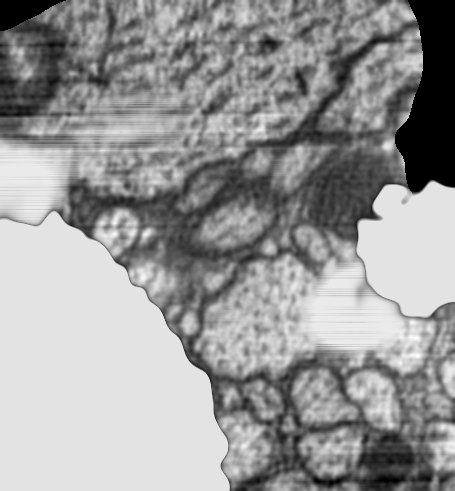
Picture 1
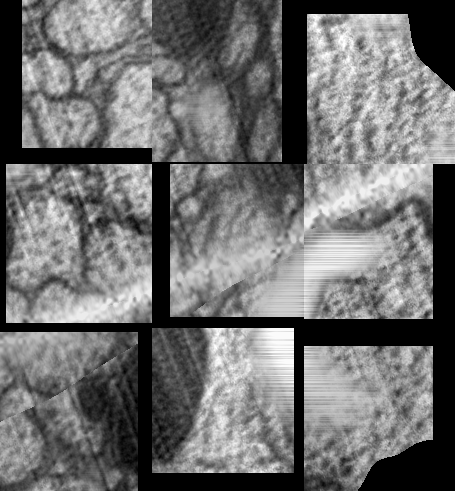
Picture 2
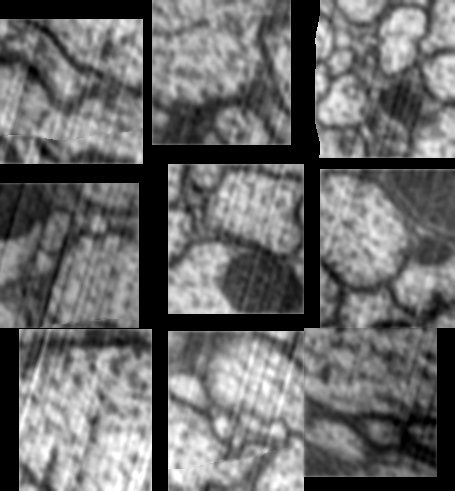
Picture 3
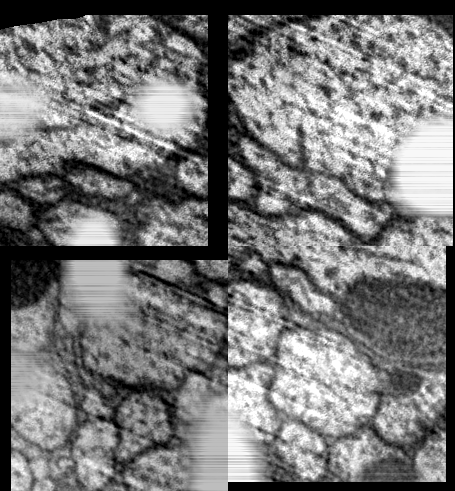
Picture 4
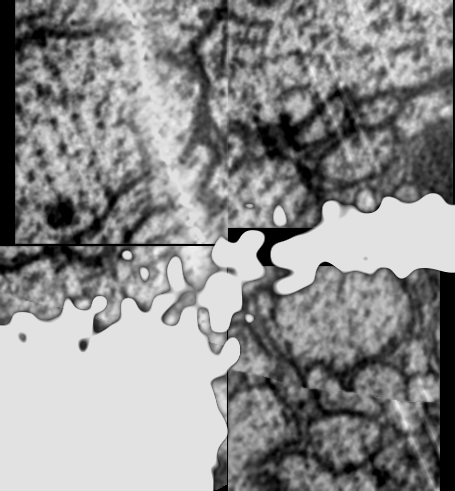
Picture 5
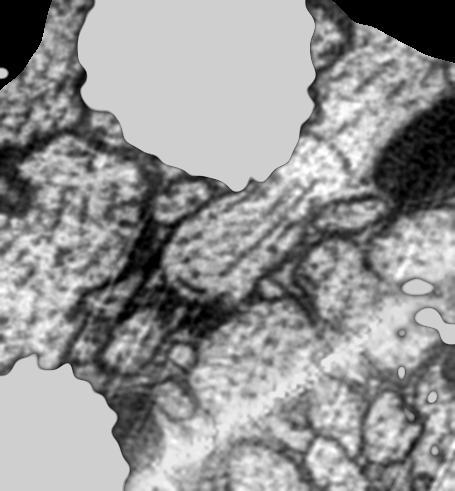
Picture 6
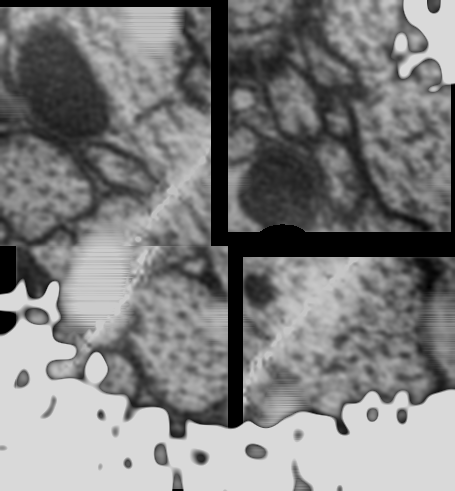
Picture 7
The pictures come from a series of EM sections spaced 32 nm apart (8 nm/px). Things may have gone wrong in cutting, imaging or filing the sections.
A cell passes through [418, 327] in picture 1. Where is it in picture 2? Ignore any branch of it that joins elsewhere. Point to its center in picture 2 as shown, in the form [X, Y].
[84, 22]

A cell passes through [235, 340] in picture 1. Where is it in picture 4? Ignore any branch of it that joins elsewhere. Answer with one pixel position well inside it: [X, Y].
[142, 332]

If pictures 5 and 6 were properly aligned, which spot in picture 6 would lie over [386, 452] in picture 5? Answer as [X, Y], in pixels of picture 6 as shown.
[391, 473]

